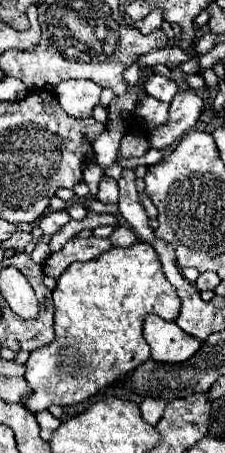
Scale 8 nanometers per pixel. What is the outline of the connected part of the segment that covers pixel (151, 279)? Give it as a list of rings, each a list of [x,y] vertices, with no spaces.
[[[137,242],[131,248],[111,248],[109,252],[89,262],[73,262],[57,280],[57,286],[53,290],[53,304],[55,338],[47,346],[33,350],[25,364],[25,380],[33,388],[33,394],[23,400],[23,406],[31,412],[47,410],[51,404],[79,404],[97,394],[103,386],[107,386],[107,382],[119,378],[119,374],[129,374],[129,370],[135,370],[135,366],[143,364],[149,358],[149,346],[143,338],[145,316],[155,312],[161,314],[163,320],[175,320],[181,308],[175,286],[171,286],[165,278],[159,256],[147,242]]]

